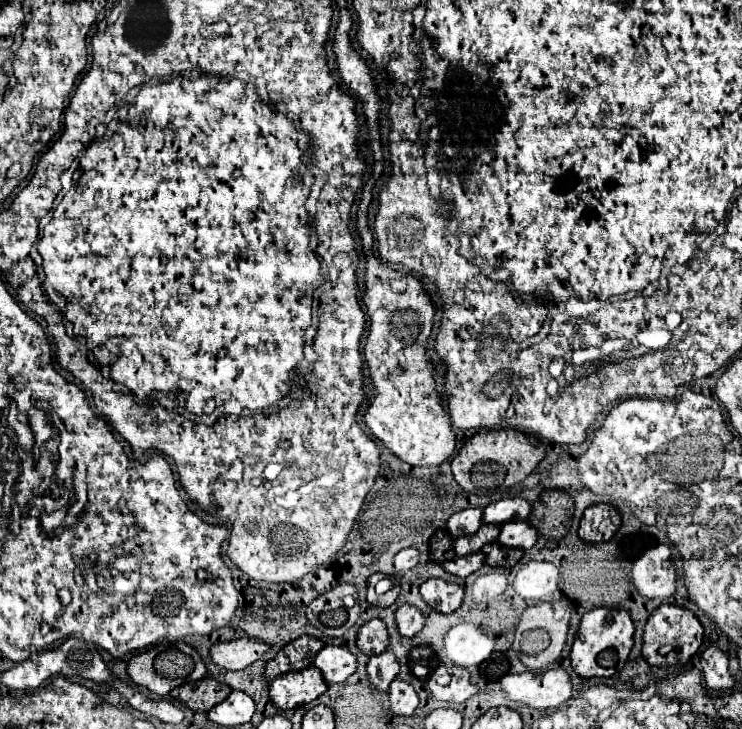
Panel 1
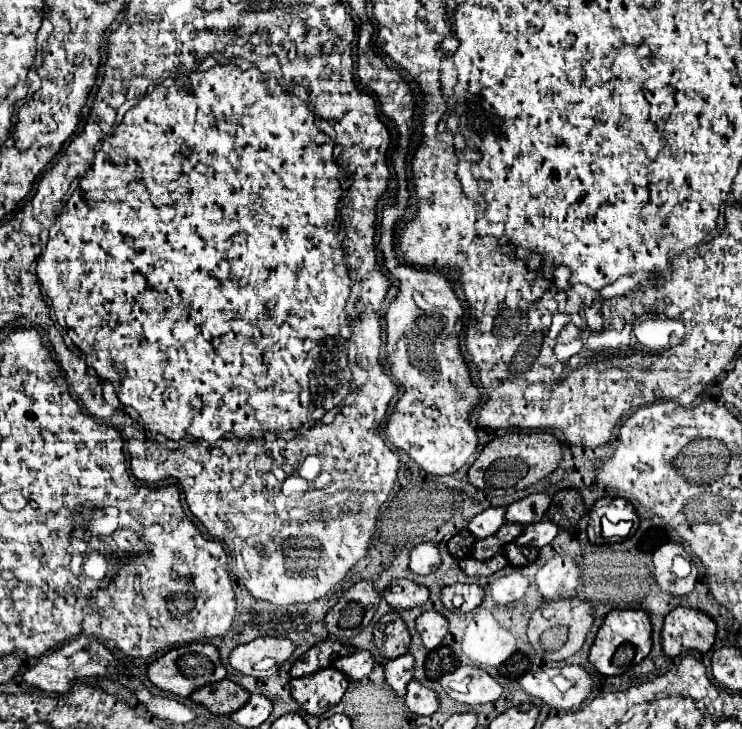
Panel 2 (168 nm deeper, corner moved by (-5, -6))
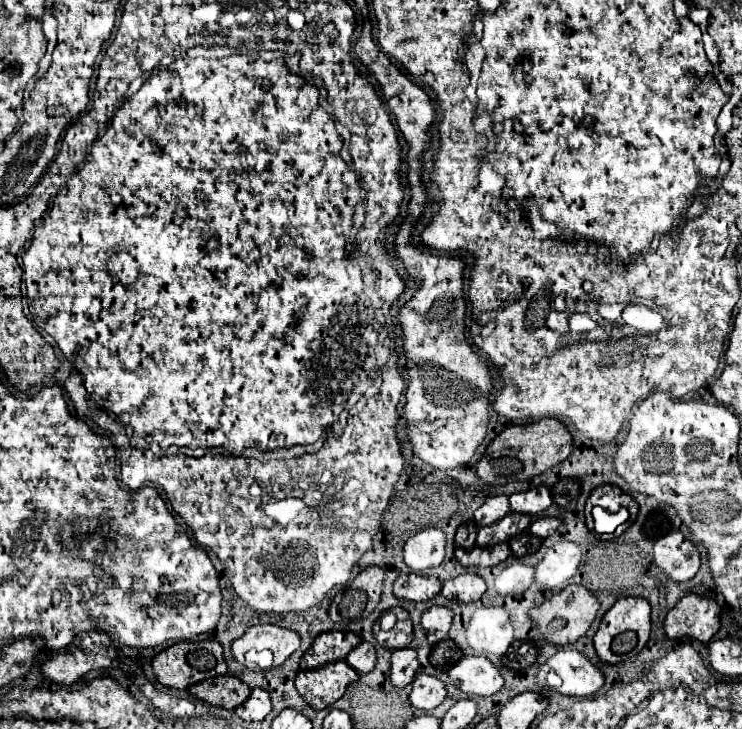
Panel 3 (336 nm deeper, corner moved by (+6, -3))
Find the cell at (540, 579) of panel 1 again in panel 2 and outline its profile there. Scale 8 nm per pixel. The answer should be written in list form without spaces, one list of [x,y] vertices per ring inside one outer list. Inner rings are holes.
[[[554,556],[538,570],[536,588],[544,598],[556,600],[570,596],[578,580],[580,580],[580,568],[576,560],[570,556]]]

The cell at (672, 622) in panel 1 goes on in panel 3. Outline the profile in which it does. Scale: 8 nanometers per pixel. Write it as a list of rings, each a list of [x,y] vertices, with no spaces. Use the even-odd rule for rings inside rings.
[[[685,595],[665,617],[663,629],[669,639],[691,637],[707,643],[719,629],[719,605],[713,599]]]

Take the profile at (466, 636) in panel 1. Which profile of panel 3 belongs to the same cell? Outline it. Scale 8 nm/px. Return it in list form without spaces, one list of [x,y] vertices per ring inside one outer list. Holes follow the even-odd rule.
[[[479,607],[467,625],[467,643],[477,655],[503,655],[513,643],[513,627],[507,611],[499,607]]]

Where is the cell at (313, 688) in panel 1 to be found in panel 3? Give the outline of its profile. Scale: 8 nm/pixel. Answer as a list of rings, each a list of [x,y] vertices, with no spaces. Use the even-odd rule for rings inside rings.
[[[335,661],[317,669],[299,671],[295,677],[295,687],[301,697],[319,711],[333,705],[345,693],[345,687],[357,677],[357,671],[345,661]]]

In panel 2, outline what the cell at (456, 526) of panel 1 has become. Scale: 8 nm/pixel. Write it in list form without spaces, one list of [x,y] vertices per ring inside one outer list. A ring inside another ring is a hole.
[[[488,508],[482,514],[478,514],[474,520],[470,520],[468,530],[478,538],[486,538],[498,532],[498,528],[504,524],[504,508]]]

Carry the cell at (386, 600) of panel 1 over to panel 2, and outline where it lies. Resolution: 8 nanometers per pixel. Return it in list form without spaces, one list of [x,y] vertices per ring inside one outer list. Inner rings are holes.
[[[402,580],[402,582],[396,582],[402,586],[402,592],[396,594],[392,590],[384,590],[384,598],[390,606],[394,608],[414,608],[414,606],[420,606],[420,604],[426,604],[428,596],[430,596],[430,590],[422,584],[416,584],[412,580]]]

